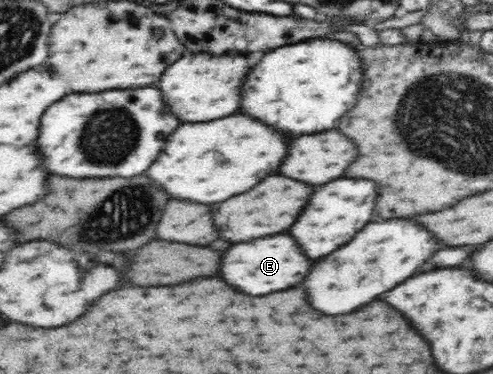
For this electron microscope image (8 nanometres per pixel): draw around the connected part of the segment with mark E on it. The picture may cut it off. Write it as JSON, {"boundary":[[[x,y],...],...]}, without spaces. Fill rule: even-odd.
{"boundary":[[[275,234],[275,236],[267,236],[267,238],[257,238],[251,242],[233,244],[229,250],[223,252],[219,276],[229,286],[233,286],[245,294],[263,296],[263,294],[271,294],[275,290],[287,290],[287,286],[297,286],[299,278],[303,278],[303,274],[307,274],[307,262],[309,262],[309,258],[305,254],[299,254],[299,246],[295,246],[295,242],[291,242],[291,236]]]}

